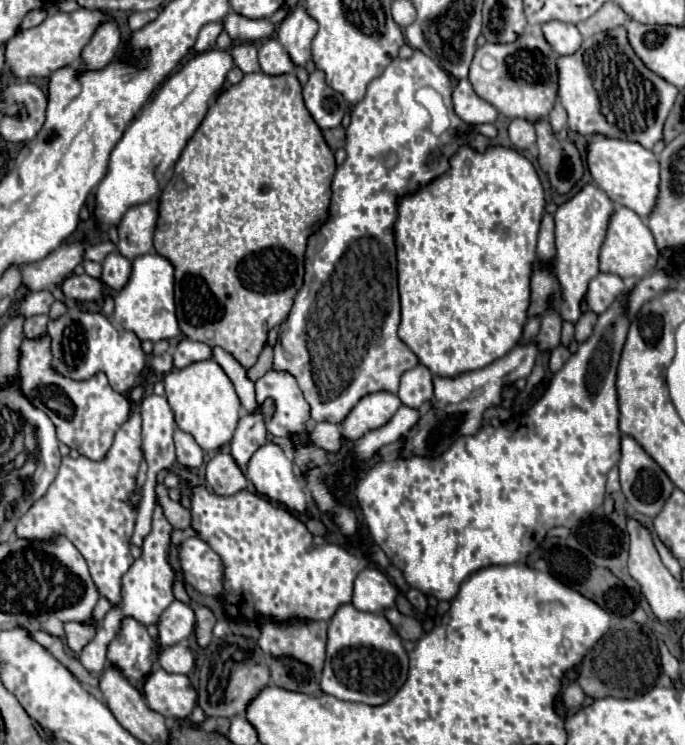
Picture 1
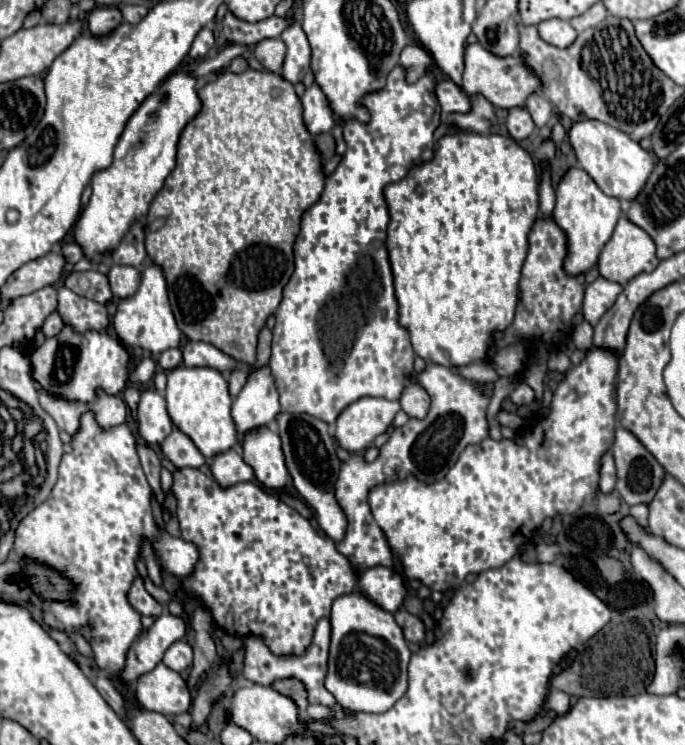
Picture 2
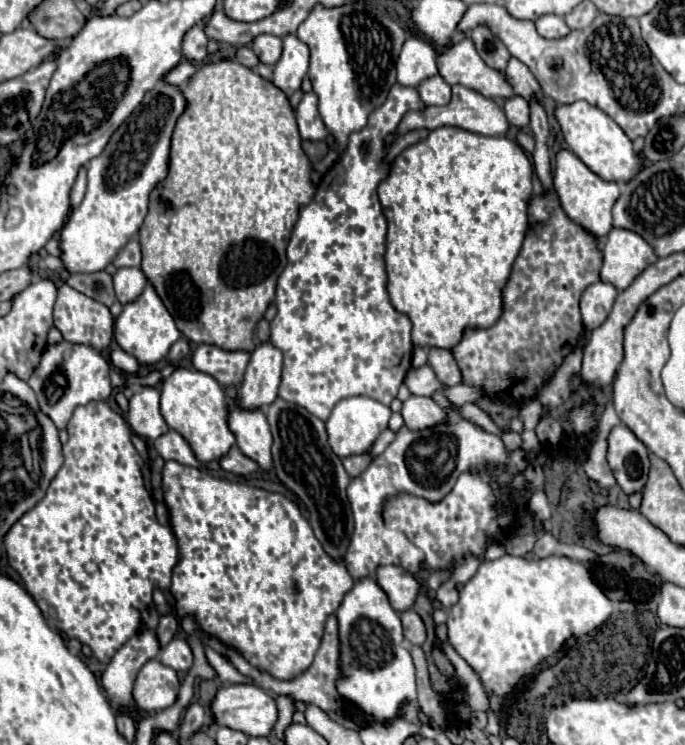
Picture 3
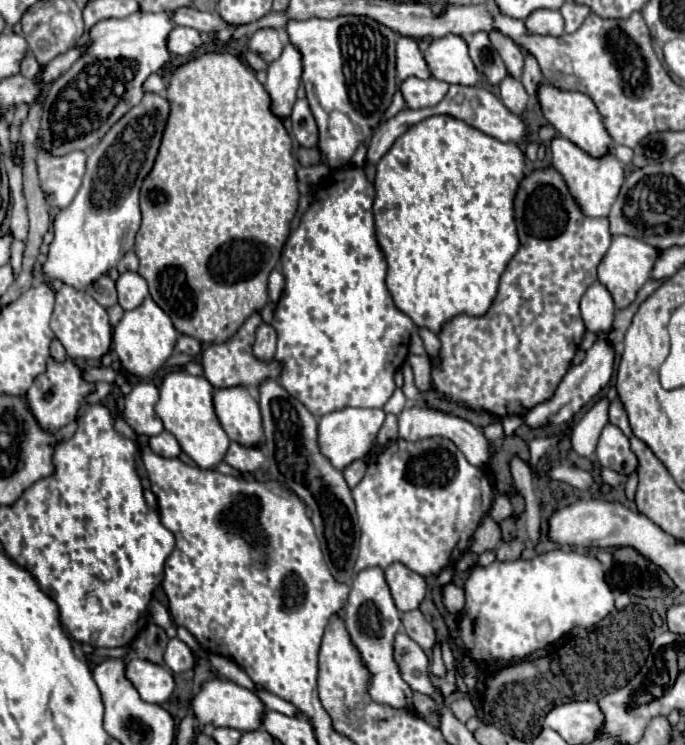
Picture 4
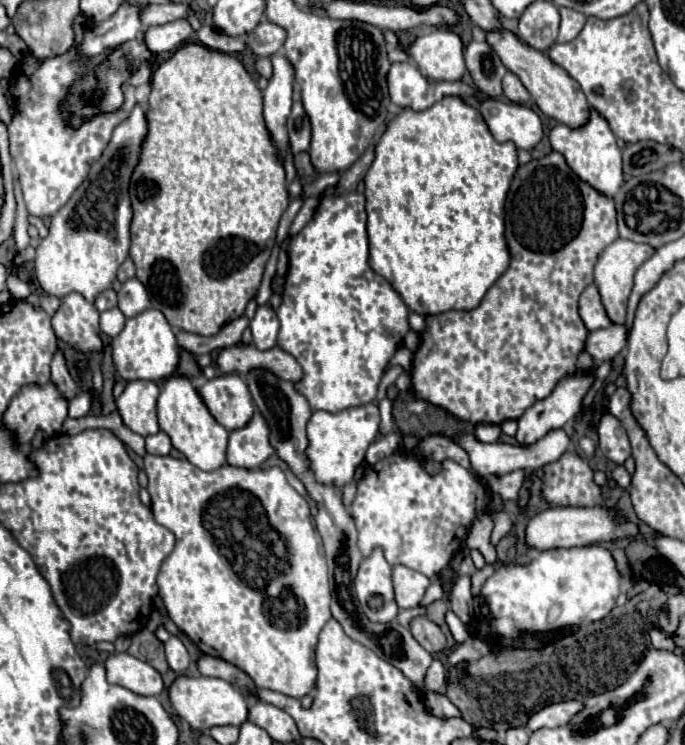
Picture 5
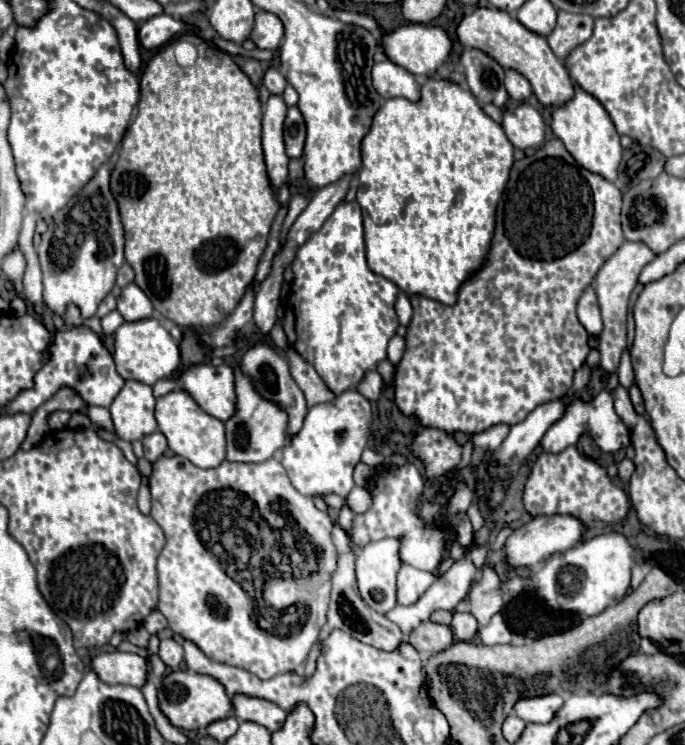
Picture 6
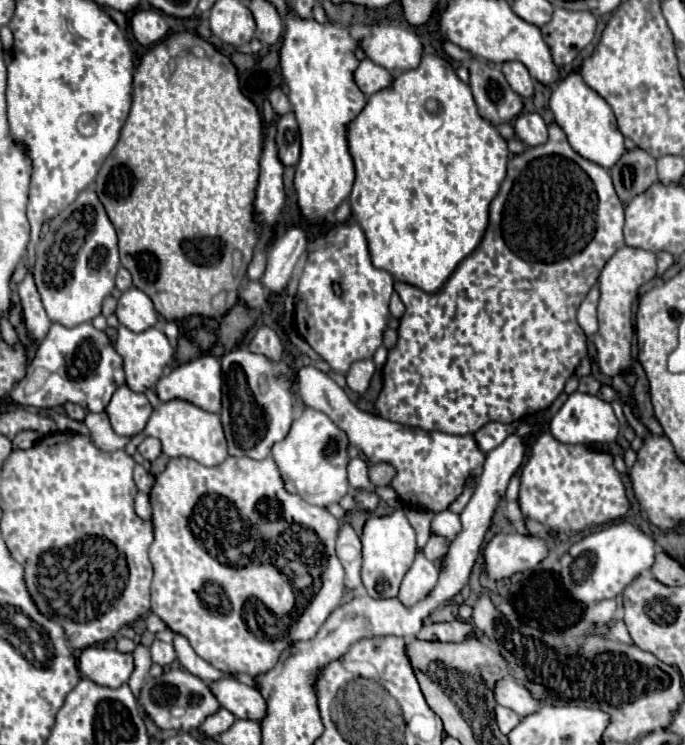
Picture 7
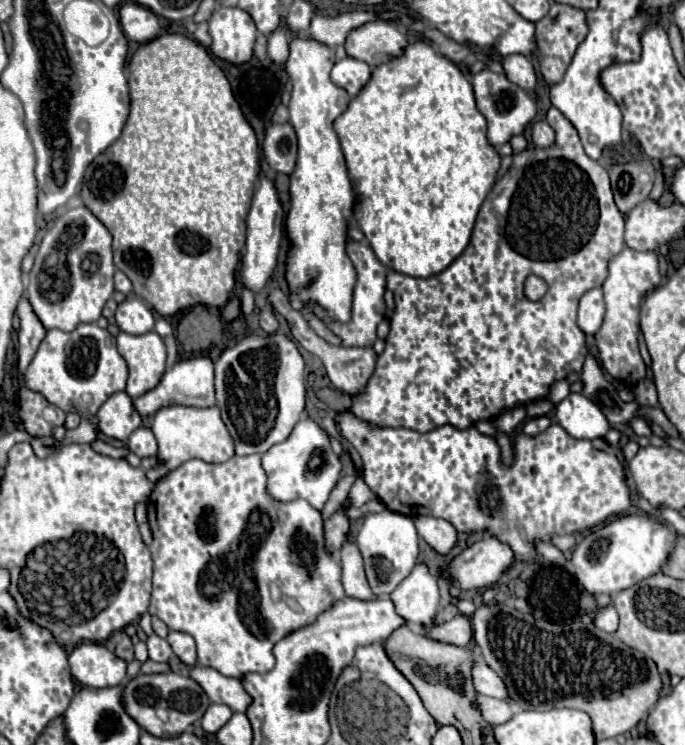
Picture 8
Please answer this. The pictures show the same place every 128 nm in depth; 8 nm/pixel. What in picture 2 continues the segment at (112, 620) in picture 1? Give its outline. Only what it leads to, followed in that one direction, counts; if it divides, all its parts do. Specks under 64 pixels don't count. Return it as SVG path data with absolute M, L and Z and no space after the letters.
M142 576L134 578L134 582L128 590L128 602L142 616L160 616L164 612L164 606L144 588L144 578Z

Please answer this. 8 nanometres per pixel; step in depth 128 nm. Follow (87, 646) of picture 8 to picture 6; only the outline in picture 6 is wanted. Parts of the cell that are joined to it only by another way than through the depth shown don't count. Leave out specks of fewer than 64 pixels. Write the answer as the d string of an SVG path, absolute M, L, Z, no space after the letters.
M104 652L92 660L92 668L106 684L130 684L142 688L148 680L148 664L138 654L130 652Z

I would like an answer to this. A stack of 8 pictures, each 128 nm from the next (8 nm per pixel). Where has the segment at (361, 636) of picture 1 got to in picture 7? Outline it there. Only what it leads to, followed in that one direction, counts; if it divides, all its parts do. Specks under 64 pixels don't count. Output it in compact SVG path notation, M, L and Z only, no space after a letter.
M404 510L384 518L368 518L362 534L362 584L372 598L396 598L402 576L416 556L416 534L408 524Z

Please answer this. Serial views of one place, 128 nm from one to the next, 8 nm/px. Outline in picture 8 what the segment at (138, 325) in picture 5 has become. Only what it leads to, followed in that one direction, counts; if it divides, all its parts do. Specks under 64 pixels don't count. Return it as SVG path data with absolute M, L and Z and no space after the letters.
M120 332L116 336L118 340L118 352L128 364L128 384L126 392L132 398L142 396L154 384L158 384L160 376L166 368L166 344L162 336L156 332L132 336L126 332Z

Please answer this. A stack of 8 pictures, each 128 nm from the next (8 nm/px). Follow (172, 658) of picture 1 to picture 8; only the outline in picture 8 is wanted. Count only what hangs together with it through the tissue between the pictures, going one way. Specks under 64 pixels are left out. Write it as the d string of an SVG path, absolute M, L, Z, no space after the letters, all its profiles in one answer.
M152 634L152 636L148 638L146 644L148 644L150 660L154 660L154 662L168 662L168 660L170 660L170 656L172 656L172 648L170 648L170 644L168 644L164 638Z

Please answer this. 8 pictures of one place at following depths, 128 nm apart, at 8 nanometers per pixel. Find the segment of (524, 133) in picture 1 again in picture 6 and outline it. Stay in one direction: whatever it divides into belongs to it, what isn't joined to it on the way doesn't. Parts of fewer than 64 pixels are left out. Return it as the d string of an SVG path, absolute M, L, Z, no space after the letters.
M506 70L504 86L506 86L506 90L508 90L508 96L510 96L512 100L516 100L516 102L524 102L524 100L532 94L530 82L528 82L522 74L518 74L518 72L514 72L514 70Z

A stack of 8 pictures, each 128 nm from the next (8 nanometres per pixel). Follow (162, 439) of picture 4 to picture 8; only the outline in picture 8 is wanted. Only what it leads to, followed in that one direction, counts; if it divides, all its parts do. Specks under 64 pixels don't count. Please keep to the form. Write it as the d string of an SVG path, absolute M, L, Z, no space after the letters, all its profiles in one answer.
M140 426L126 442L126 446L130 448L130 452L134 452L140 458L148 458L148 456L156 456L158 454L158 446L156 446L156 438L152 434L150 428Z

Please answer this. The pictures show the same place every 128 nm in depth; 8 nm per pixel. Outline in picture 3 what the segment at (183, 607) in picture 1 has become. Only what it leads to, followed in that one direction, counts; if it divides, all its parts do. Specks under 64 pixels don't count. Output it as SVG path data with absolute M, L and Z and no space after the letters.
M138 630L116 654L102 672L102 686L114 708L130 712L134 706L132 686L140 668L160 654L160 642L154 630Z

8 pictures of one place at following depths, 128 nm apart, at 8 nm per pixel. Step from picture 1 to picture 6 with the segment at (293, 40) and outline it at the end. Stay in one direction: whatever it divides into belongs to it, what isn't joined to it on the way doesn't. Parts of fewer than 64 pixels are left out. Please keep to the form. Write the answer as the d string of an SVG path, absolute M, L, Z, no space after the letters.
M270 94L262 118L262 146L268 166L268 176L274 188L278 188L288 178L288 154L284 146L284 120L288 106L282 94Z

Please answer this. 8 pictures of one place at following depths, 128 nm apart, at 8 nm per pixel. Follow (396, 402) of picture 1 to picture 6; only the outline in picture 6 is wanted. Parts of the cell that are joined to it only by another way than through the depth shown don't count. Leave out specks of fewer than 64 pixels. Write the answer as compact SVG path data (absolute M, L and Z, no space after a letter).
M344 392L328 404L316 404L308 410L302 430L290 444L284 446L282 466L288 472L290 482L304 494L338 494L346 498L354 488L354 466L370 442L372 430L372 406L360 392Z

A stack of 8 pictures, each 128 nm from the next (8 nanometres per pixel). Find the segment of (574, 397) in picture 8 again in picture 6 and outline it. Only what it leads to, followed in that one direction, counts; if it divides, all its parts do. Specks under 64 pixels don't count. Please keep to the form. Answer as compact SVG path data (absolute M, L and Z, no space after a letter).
M608 388L608 390L602 390L592 402L574 400L574 402L568 406L564 418L558 420L556 424L552 424L550 430L544 434L544 438L542 438L542 442L540 442L540 448L542 448L544 452L558 454L558 452L562 452L564 448L576 444L578 438L580 438L580 434L584 434L584 430L590 430L592 440L594 440L594 442L600 446L600 450L604 450L604 452L614 454L614 452L626 448L626 446L630 446L630 432L628 432L628 428L622 424L622 420L618 418L618 414L614 412L612 390L610 390L610 388Z

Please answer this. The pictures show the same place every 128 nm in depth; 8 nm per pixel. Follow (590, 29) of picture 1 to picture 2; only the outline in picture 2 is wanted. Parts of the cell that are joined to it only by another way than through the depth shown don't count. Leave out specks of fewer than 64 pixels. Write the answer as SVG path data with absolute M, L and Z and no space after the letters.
M594 4L594 8L590 8L590 12L586 12L586 14L578 16L578 18L570 20L570 24L572 24L578 32L584 32L586 28L598 26L602 20L606 20L606 16L608 16L606 6L604 6L604 4Z

